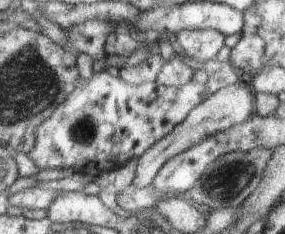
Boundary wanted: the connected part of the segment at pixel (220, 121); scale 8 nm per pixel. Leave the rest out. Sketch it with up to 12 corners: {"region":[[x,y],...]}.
{"region":[[236,82],[204,99],[138,159],[132,184],[152,185],[176,155],[255,116]]}

